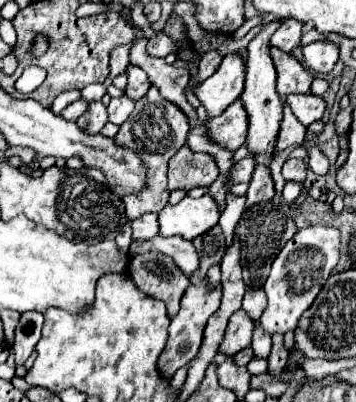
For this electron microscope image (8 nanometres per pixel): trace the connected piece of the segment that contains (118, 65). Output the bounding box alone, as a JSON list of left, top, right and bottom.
[104,44,130,88]

